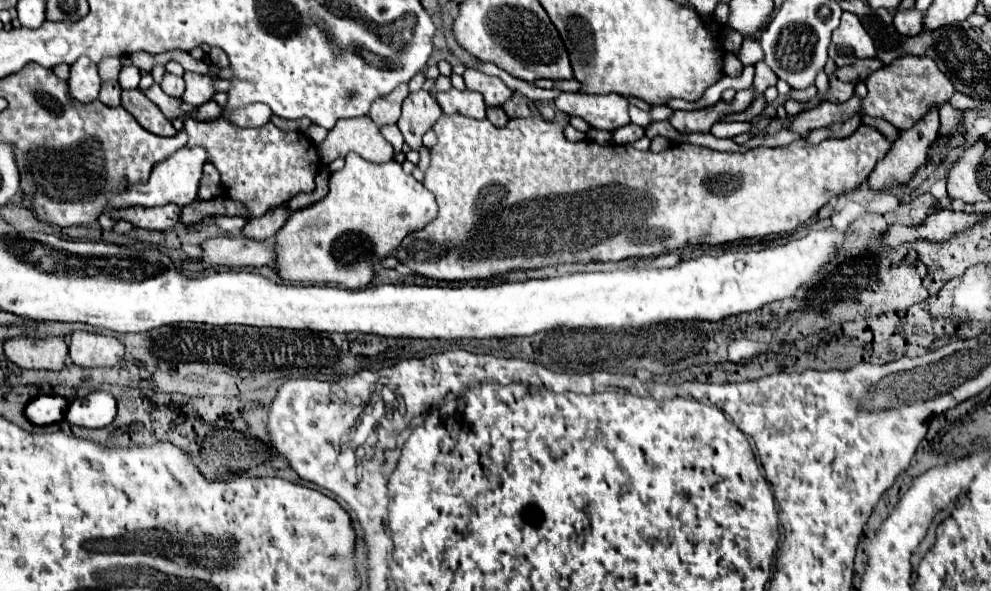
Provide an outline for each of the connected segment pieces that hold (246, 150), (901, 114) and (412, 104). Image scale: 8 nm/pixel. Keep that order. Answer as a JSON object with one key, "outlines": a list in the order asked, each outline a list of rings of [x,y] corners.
{"outlines":[[[[192,117],[184,119],[184,131],[188,133],[186,147],[204,147],[212,165],[218,169],[227,195],[240,201],[248,217],[262,217],[276,205],[288,203],[298,193],[310,193],[314,189],[314,177],[318,173],[318,151],[316,145],[302,133],[286,133],[274,123],[262,127],[238,127],[228,119],[220,117],[214,121],[196,121]]],[[[900,57],[892,61],[892,65],[874,71],[866,79],[866,85],[868,95],[864,97],[864,113],[870,117],[886,119],[898,129],[912,127],[934,103],[944,105],[954,93],[950,79],[936,67],[930,57]]],[[[416,91],[410,93],[402,103],[402,117],[398,121],[398,127],[404,135],[404,141],[410,145],[410,149],[420,151],[422,147],[422,135],[432,129],[432,125],[442,115],[442,109],[438,101],[428,91]]]]}

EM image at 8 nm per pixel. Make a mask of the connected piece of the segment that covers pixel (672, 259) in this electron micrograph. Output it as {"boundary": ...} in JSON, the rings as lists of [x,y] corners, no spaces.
{"boundary":[[[665,253],[659,255],[650,263],[650,265],[654,265],[656,268],[670,268],[674,267],[680,261],[680,256],[676,253]]]}

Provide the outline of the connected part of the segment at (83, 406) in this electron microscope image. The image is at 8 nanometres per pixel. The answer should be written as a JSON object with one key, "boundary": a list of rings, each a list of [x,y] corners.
{"boundary":[[[94,391],[84,399],[74,399],[66,419],[82,427],[106,427],[116,417],[116,399],[108,391]]]}

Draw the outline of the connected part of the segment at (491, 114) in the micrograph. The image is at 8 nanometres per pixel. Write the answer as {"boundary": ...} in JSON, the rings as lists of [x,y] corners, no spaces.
{"boundary":[[[488,107],[486,109],[486,115],[488,115],[488,121],[494,125],[494,127],[504,127],[508,123],[508,115],[504,113],[502,107]]]}

